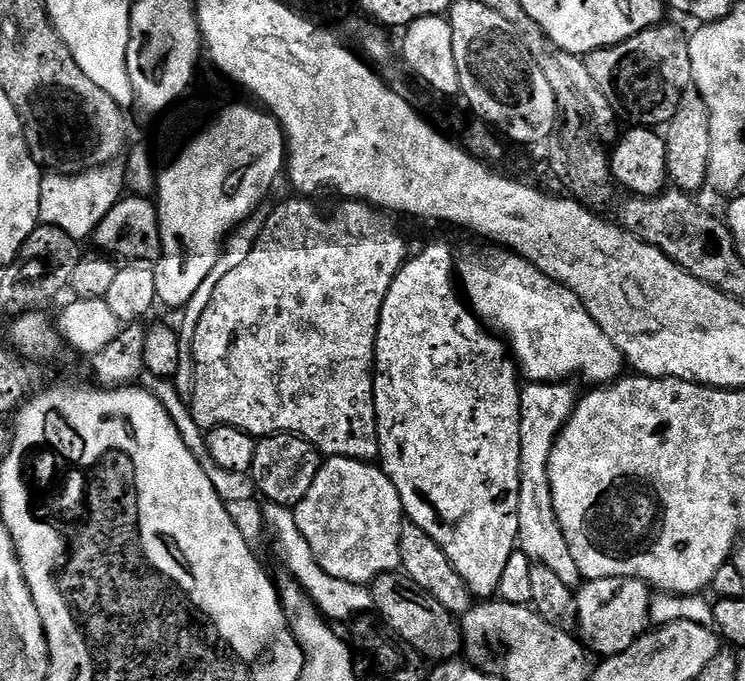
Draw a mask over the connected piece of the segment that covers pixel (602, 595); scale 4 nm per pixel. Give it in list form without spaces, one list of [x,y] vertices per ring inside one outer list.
[[[634,578],[587,581],[574,596],[574,621],[580,627],[578,636],[585,649],[592,654],[597,652],[597,657],[605,658],[621,654],[630,647],[649,627],[648,616],[650,620],[650,609],[654,604],[651,594],[649,585]]]

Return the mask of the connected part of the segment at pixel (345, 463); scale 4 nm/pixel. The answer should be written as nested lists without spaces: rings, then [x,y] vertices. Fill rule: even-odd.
[[[341,456],[325,459],[314,486],[294,511],[302,538],[330,578],[368,586],[382,574],[400,568],[400,528],[406,517],[398,490],[383,467]]]

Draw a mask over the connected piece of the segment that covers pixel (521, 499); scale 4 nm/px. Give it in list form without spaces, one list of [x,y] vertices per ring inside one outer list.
[[[568,382],[555,384],[525,383],[520,389],[520,485],[518,486],[518,548],[532,562],[544,564],[546,570],[554,570],[558,578],[575,589],[582,577],[578,570],[578,562],[574,562],[574,554],[570,554],[570,546],[566,546],[566,538],[556,517],[552,505],[552,483],[548,467],[550,466],[550,450],[554,450],[554,442],[560,437],[560,431],[572,416],[576,408],[578,392]]]

